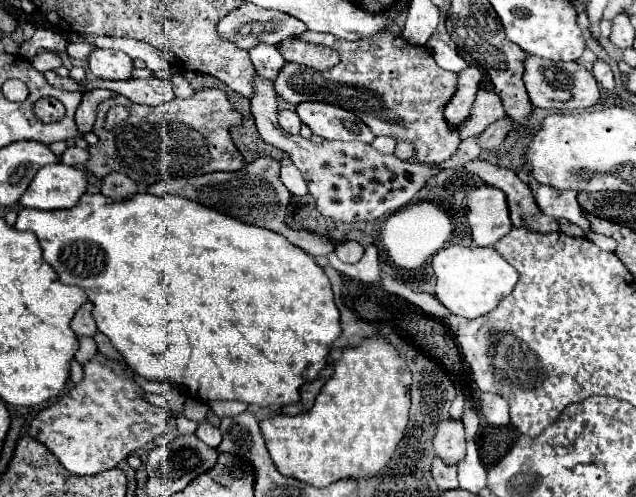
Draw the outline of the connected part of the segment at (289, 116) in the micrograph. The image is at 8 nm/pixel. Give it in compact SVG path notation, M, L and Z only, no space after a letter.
M280 111L278 121L280 121L280 127L284 131L288 131L292 135L298 135L300 133L300 117L294 111Z

